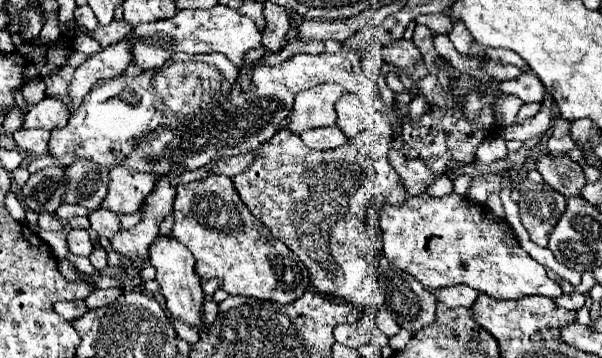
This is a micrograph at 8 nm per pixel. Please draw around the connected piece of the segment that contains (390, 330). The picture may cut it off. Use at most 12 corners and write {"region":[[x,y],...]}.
{"region":[[386,310],[376,312],[376,328],[394,336],[400,326]]}

